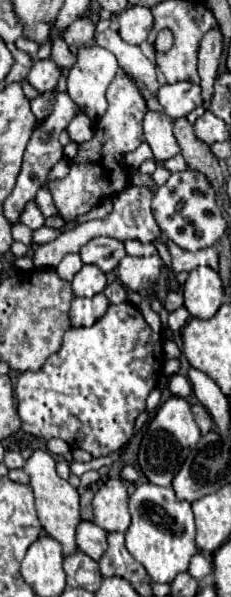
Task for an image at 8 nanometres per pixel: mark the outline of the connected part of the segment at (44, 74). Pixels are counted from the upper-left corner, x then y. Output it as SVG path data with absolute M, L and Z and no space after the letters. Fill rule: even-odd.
M47 58L47 60L37 60L31 68L31 72L27 74L27 82L39 92L51 92L55 86L57 86L57 80L59 80L59 68L57 64Z

